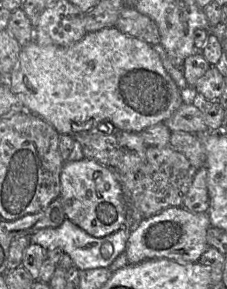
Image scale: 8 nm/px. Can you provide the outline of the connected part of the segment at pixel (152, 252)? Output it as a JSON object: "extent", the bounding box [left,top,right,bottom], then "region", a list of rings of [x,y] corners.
{"extent":[124,207,211,265],"region":[[[170,207],[143,220],[129,233],[124,253],[128,264],[134,265],[151,259],[169,259],[182,263],[196,263],[209,247],[207,230],[211,227],[207,212],[192,213],[184,207]]]}

